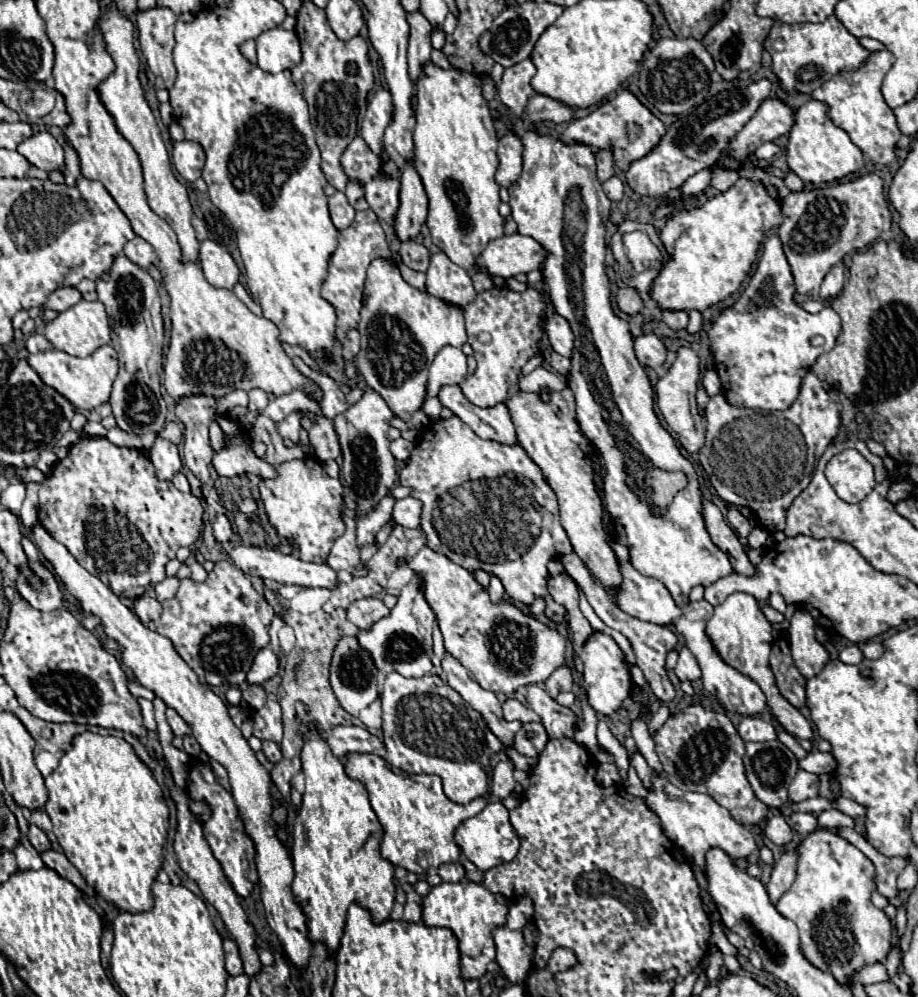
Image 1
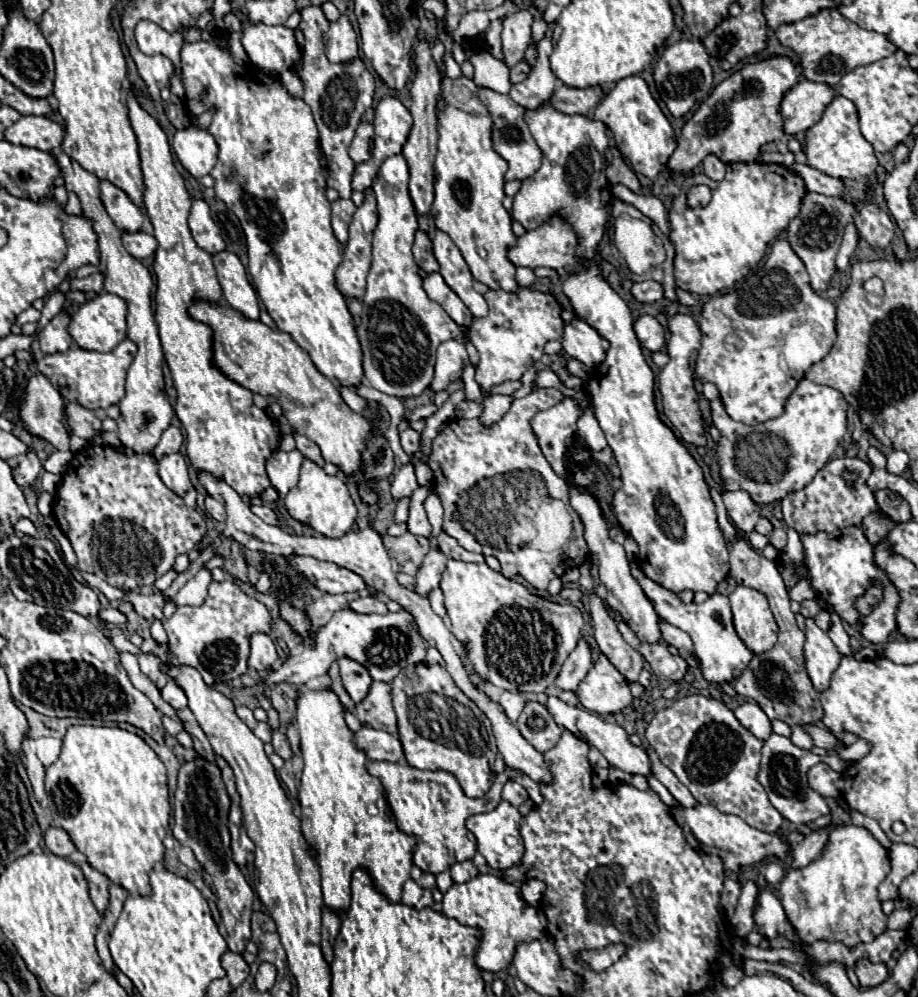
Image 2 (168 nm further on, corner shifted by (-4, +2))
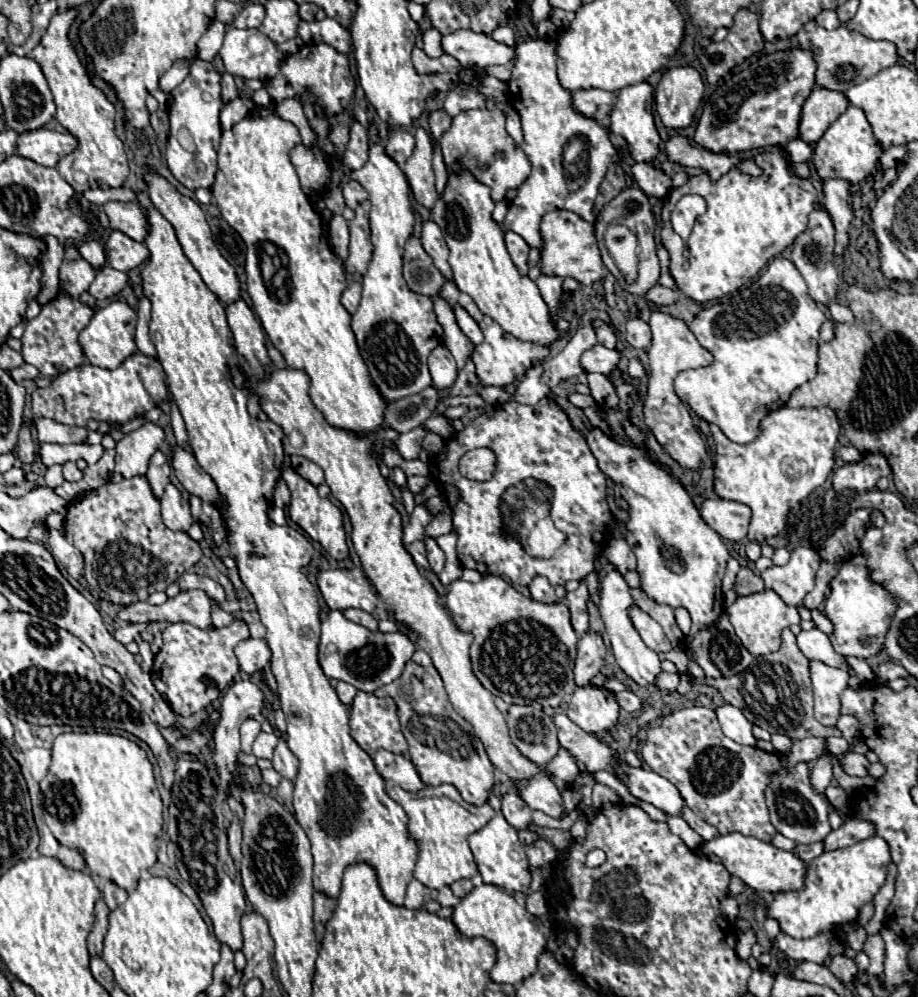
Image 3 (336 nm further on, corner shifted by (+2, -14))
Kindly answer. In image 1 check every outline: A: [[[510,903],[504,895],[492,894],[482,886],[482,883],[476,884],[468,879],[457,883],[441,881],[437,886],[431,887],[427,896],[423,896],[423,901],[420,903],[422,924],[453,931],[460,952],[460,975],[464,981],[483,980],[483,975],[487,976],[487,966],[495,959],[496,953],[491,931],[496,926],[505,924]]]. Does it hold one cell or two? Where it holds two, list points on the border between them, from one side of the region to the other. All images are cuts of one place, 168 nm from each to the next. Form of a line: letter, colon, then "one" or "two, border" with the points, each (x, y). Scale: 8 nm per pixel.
A: one

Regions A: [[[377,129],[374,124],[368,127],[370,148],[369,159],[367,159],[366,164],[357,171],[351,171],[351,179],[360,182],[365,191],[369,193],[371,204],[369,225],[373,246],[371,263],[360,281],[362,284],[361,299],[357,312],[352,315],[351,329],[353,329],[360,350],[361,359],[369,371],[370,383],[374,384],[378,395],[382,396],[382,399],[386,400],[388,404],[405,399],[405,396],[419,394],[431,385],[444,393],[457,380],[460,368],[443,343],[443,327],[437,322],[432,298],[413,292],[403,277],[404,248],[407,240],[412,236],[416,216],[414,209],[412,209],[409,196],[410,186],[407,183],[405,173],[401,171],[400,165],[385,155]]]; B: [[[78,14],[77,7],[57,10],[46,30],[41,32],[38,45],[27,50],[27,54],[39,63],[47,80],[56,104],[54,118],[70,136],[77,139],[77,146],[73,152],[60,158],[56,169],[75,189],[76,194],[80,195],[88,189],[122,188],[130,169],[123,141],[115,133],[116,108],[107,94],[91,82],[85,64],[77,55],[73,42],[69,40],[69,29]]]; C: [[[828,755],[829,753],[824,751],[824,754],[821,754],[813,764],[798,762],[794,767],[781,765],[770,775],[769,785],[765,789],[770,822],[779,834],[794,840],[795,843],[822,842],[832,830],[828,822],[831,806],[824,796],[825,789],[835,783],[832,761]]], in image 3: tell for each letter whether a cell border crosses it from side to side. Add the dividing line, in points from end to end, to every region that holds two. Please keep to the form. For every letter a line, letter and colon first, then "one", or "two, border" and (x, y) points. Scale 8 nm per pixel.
A: two, border (443, 345), (437, 345), (427, 358), (427, 369), (432, 384)
B: one
C: two, border (811, 764), (809, 767), (809, 783), (814, 791), (823, 795)

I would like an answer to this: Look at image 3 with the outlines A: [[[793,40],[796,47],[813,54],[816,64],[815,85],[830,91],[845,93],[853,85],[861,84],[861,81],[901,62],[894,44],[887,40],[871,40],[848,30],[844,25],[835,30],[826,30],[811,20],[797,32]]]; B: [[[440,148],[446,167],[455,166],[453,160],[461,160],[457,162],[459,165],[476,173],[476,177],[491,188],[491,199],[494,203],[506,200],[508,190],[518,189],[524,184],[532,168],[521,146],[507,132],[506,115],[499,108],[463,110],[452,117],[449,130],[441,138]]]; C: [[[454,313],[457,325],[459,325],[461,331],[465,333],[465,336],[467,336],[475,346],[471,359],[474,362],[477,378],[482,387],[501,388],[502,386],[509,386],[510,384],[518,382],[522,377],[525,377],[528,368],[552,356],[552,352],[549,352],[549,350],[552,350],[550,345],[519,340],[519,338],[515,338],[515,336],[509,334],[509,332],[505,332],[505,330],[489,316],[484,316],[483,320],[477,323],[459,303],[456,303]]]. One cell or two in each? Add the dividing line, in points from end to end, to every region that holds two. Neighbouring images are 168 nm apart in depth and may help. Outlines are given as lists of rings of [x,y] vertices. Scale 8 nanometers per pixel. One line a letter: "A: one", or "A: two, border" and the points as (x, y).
A: one
B: one
C: two, border (478, 323), (483, 338), (475, 346)

